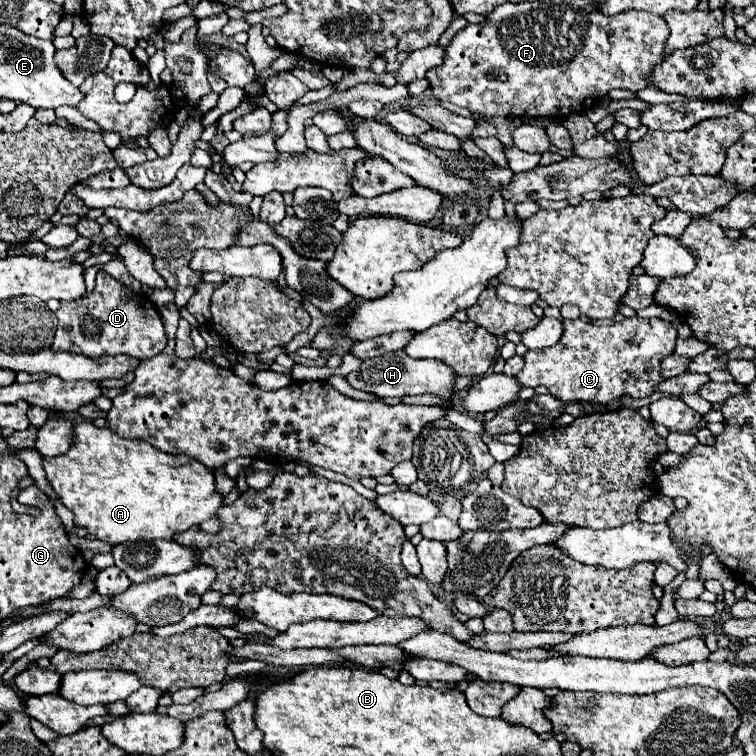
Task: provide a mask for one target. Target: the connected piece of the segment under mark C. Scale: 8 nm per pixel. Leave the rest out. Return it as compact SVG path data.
M625 317L619 323L595 327L581 319L563 319L563 335L555 347L543 349L543 351L527 351L525 355L525 367L515 377L521 387L547 387L551 395L563 401L579 401L579 403L601 403L609 405L623 395L629 395L633 399L647 397L655 393L655 387L663 381L659 363L663 357L673 353L677 331L671 323L663 319L641 319L641 317Z

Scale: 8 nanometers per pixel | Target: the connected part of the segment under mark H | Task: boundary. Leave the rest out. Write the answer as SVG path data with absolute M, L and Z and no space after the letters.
M395 351L391 355L381 355L375 359L365 359L359 367L359 371L349 373L345 381L359 391L367 391L379 397L403 397L403 395L423 395L423 393L435 393L441 395L443 399L453 397L453 383L455 375L451 369L435 359L411 359L403 351Z

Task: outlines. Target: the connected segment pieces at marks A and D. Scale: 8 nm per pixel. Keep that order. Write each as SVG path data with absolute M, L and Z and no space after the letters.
M91 421L77 423L73 427L73 443L69 451L53 459L43 457L43 469L59 501L69 511L73 511L75 525L87 529L91 535L111 545L135 539L171 541L175 533L183 533L193 525L199 525L207 533L217 533L221 529L215 511L221 507L223 497L215 491L215 475L211 469L203 467L191 457L163 453L147 441L123 439L107 427L95 427Z
M105 271L97 273L97 287L91 293L83 295L83 299L61 301L61 307L55 315L59 325L51 351L69 351L87 355L91 359L121 353L135 359L145 359L159 355L167 345L167 335L155 305L147 297L127 289L121 281L113 279Z

